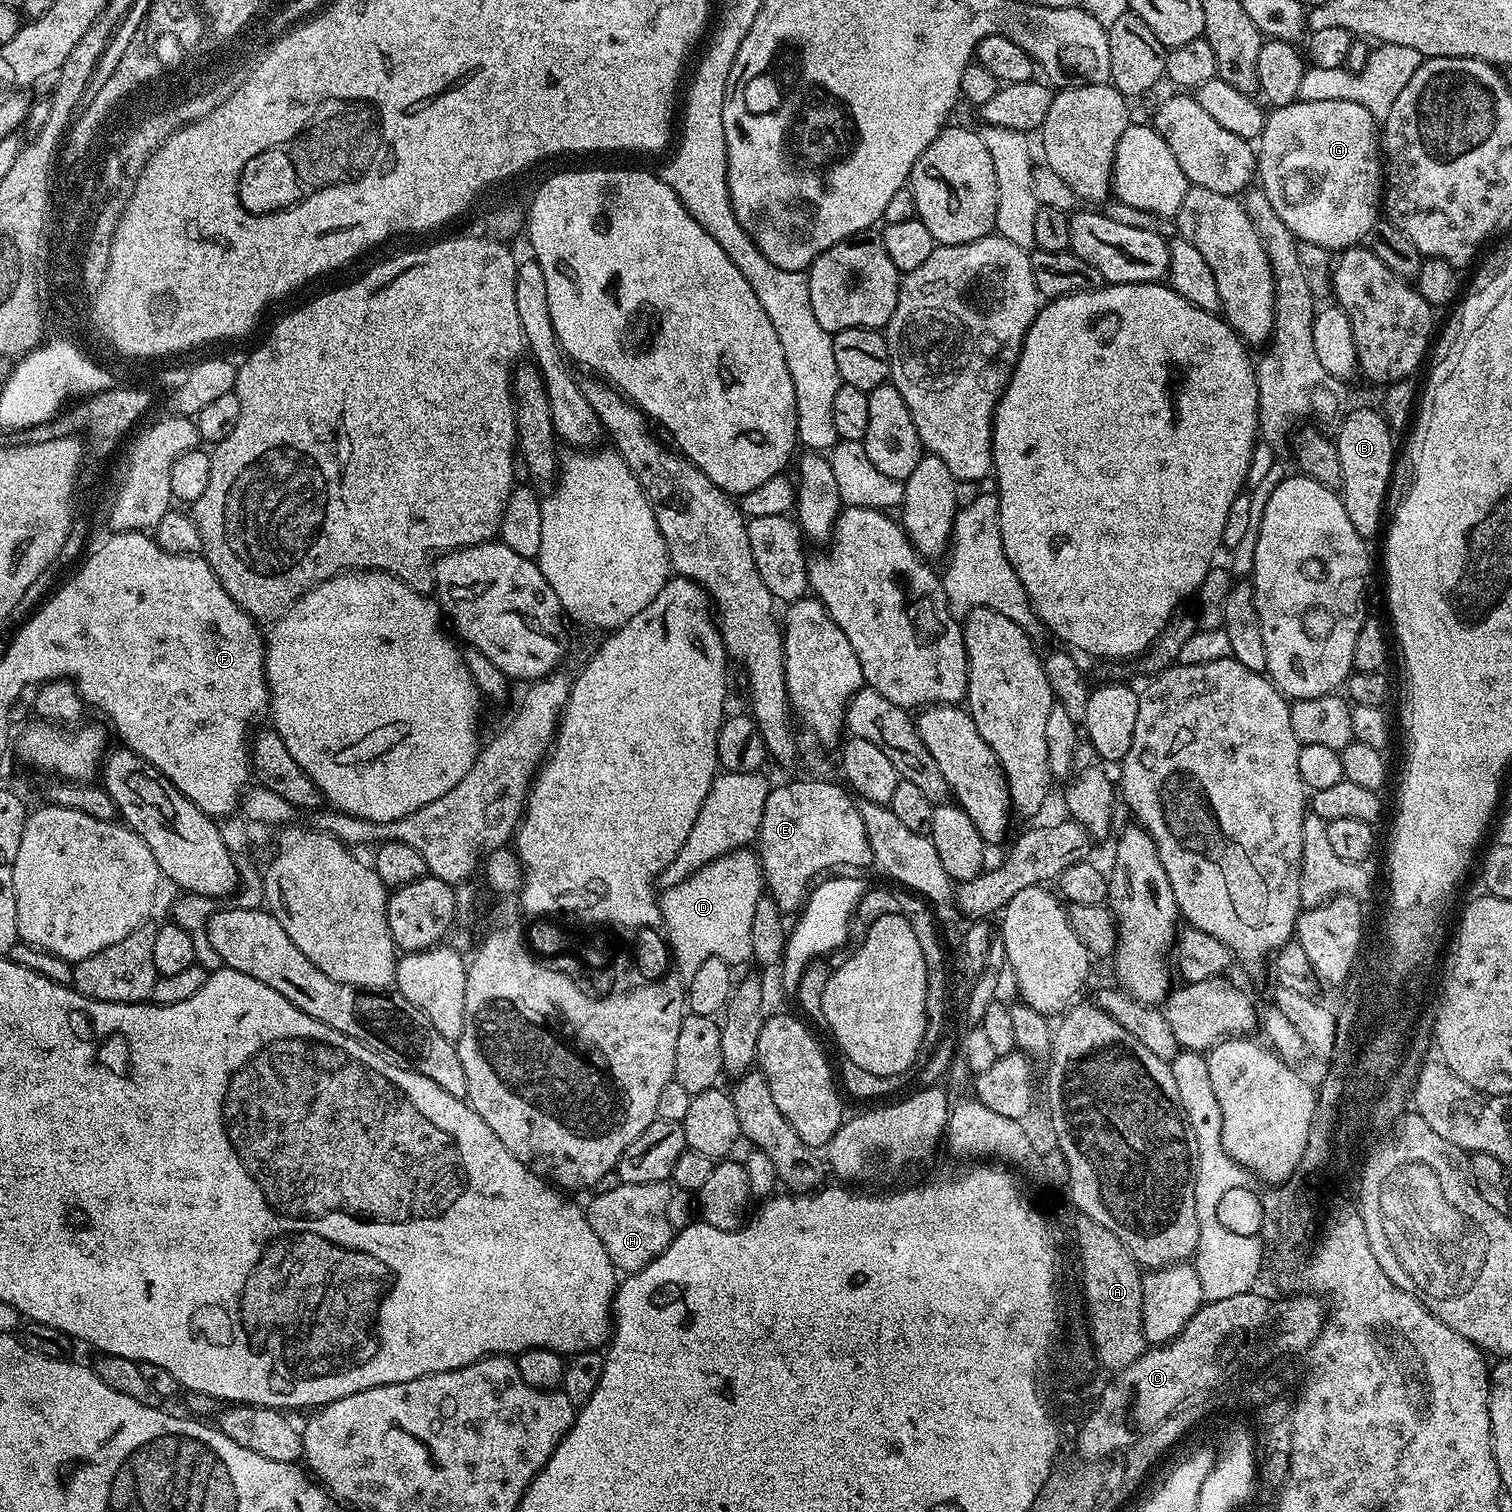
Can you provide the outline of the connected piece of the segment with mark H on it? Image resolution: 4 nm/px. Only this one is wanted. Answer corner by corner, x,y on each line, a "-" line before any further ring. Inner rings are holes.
668,1182
622,1184
605,1192
597,1191
596,1197
586,1204
590,1230
598,1234
612,1265
624,1274
642,1270
656,1256
661,1256
670,1246
674,1235
672,1220
668,1217
668,1203
674,1188

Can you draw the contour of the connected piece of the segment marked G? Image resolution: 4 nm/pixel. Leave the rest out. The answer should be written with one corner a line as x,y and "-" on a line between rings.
1297,99
1281,108
1272,108
1267,113
1264,129
1258,138
1258,184
1263,188
1266,198
1270,198
1270,206
1274,206
1278,218
1286,222
1286,226
1296,236
1297,241
1305,245
1313,244
1316,248
1329,248
1332,254
1357,247
1373,235
1382,216
1382,197
1386,184
1382,179
1382,140
1378,135
1378,122
1370,114
1370,110
1366,110
1366,106
1358,106
1358,102
1306,102

